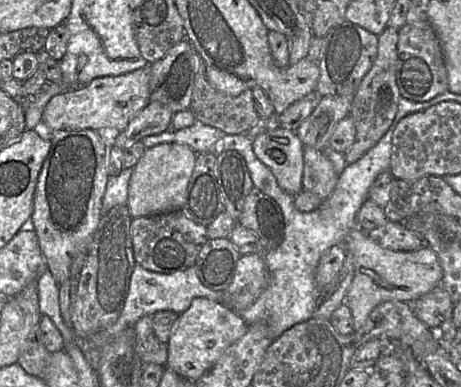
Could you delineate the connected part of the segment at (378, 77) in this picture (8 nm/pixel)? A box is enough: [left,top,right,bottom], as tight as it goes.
[344,27,401,164]

